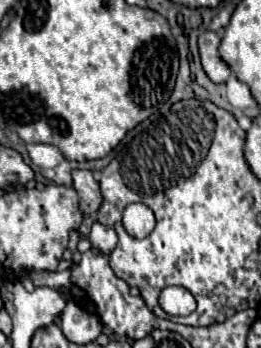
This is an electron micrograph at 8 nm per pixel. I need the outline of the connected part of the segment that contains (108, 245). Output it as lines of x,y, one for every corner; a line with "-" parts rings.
99,222
93,224
89,240
91,240
93,248
97,248
103,254
111,254
115,250
115,246
117,246
117,234
115,234
115,230
107,228
107,226
99,224

